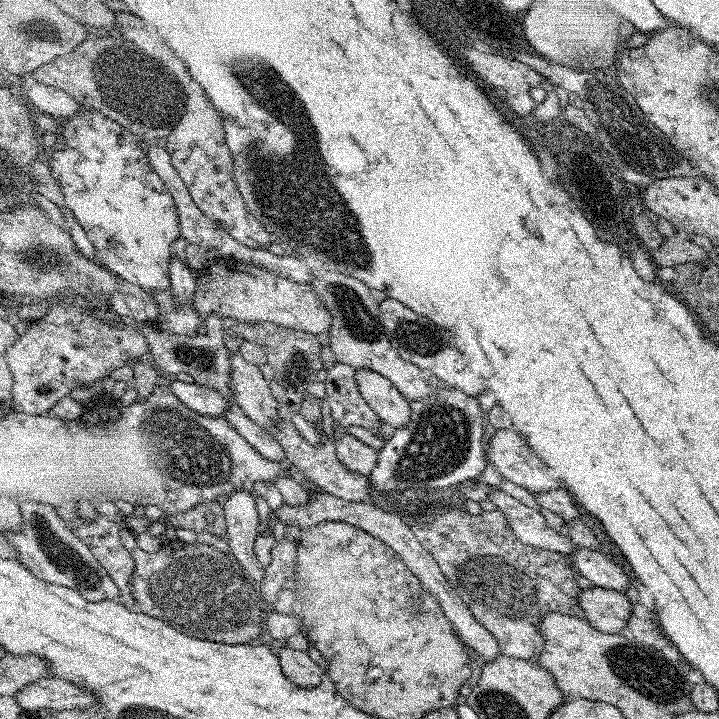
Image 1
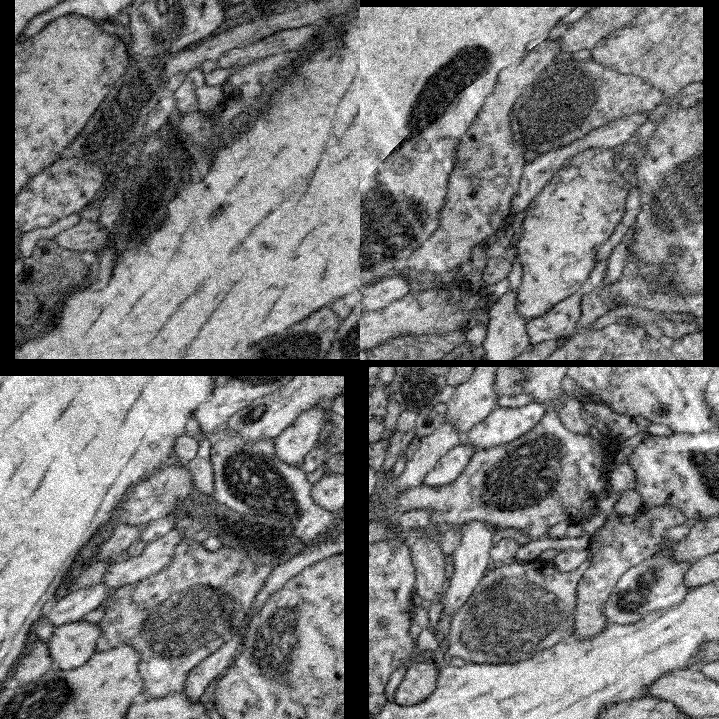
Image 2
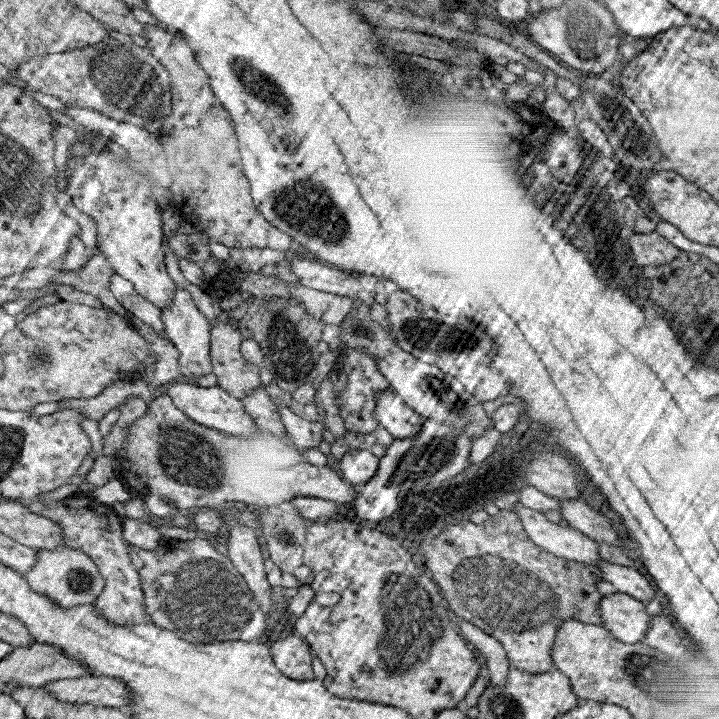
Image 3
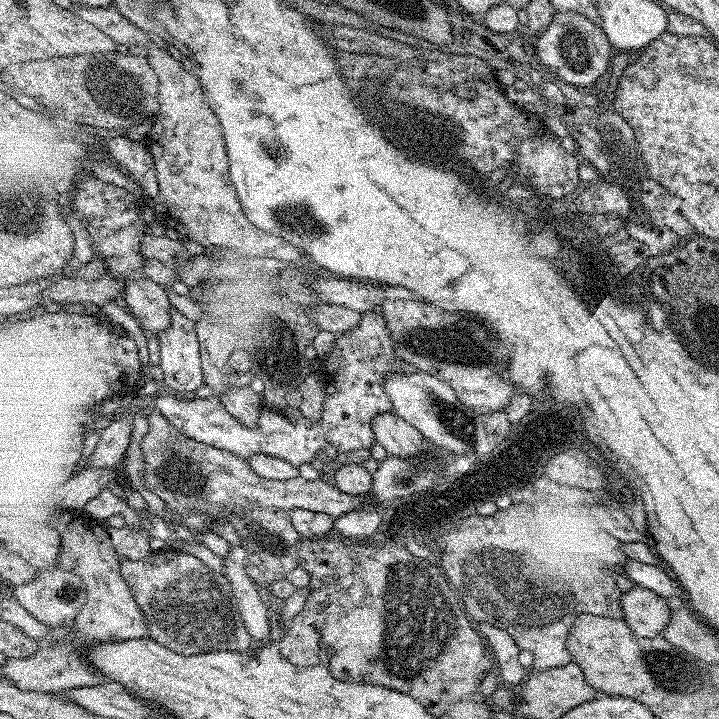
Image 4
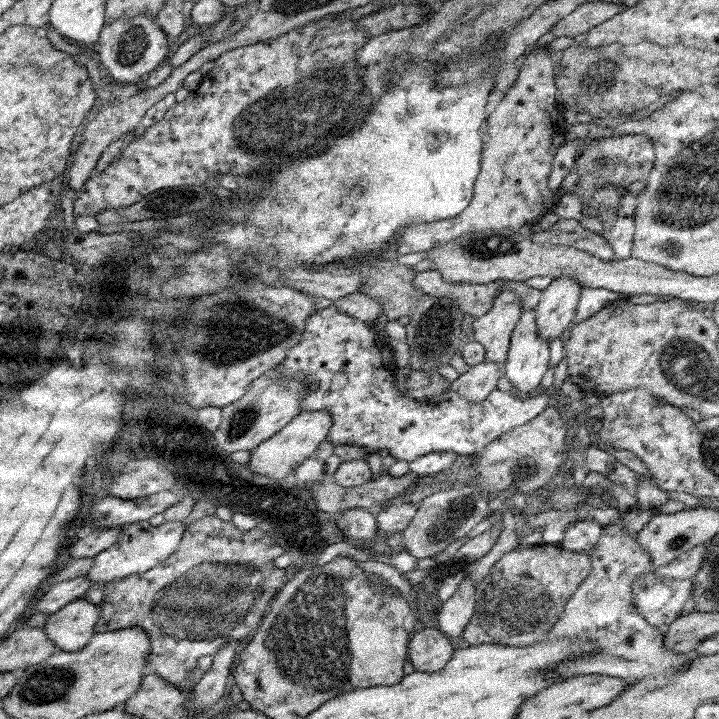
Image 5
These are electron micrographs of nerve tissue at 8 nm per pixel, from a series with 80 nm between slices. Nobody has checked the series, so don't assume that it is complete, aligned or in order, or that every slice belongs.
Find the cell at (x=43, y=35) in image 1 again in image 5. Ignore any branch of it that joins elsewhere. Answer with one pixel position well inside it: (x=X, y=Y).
(x=704, y=17)

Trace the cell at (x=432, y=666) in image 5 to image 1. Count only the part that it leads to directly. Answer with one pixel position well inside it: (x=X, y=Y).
(x=298, y=666)

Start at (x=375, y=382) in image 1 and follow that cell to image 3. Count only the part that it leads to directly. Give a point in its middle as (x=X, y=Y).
(x=399, y=419)

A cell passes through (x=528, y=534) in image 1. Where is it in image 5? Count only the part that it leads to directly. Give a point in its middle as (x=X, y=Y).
(x=142, y=547)

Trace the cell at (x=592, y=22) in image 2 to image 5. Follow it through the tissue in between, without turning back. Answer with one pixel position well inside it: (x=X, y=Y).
(x=583, y=17)

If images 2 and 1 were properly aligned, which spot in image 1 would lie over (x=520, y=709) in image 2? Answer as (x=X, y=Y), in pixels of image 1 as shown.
(x=193, y=688)

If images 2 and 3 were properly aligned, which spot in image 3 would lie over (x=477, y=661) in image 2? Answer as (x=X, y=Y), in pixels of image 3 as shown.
(x=236, y=640)

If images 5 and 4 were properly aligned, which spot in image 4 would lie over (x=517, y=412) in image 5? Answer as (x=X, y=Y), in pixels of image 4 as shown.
(x=192, y=422)

